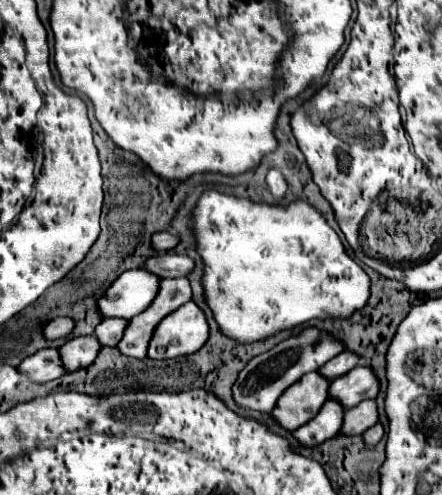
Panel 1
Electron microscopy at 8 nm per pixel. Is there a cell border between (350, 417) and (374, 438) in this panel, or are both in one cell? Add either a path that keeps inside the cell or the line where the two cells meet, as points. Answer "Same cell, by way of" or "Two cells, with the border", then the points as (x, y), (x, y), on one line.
Two cells, with the border (362, 435), (368, 428), (371, 428), (379, 421)

